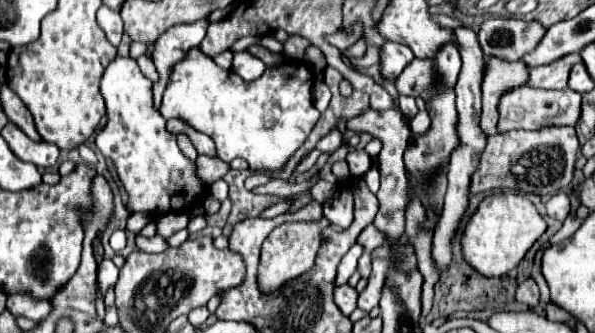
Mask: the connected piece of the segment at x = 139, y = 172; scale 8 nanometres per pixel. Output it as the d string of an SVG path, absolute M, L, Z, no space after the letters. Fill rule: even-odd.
M116 57L102 75L102 95L108 123L96 131L96 147L116 165L118 179L128 193L128 213L148 213L158 219L166 213L190 211L208 197L208 187L196 173L196 163L182 155L176 135L166 131L166 119L154 107L152 81L142 75L136 61Z

